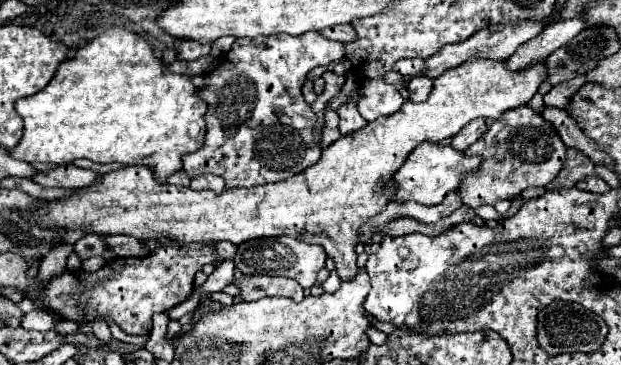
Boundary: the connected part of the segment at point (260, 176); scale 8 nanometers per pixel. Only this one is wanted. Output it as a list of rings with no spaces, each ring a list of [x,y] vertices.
[[[308,31],[306,35],[298,37],[280,33],[264,39],[238,39],[232,49],[214,65],[214,69],[204,75],[204,87],[198,89],[198,93],[208,103],[208,111],[204,115],[206,137],[202,149],[182,157],[182,169],[186,169],[188,177],[198,177],[204,173],[218,175],[226,181],[226,187],[254,187],[290,179],[292,175],[314,165],[322,155],[320,127],[316,127],[316,115],[312,113],[310,105],[304,103],[300,89],[310,69],[328,65],[342,57],[344,45],[340,41],[326,39],[316,31]]]

